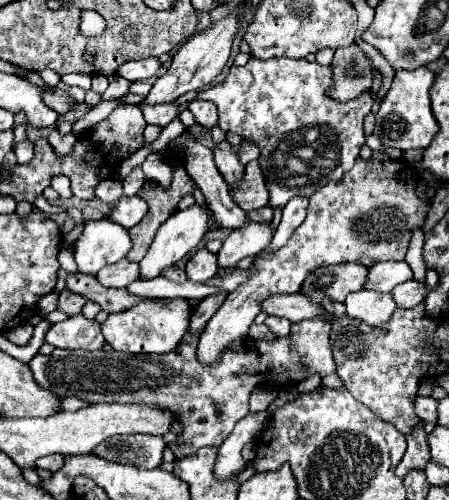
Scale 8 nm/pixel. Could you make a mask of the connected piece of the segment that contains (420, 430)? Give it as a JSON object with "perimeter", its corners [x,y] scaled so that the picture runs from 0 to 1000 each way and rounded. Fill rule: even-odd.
{"perimeter":[[[933,840],[920,856],[920,864],[906,868],[906,900],[893,924],[880,936],[880,948],[898,956],[915,936],[942,940],[947,928],[955,924],[955,888],[951,888],[951,864],[947,864],[947,844]]]}

